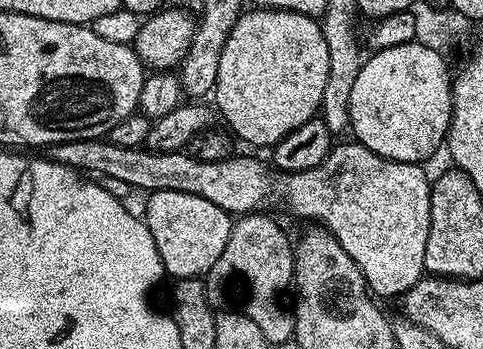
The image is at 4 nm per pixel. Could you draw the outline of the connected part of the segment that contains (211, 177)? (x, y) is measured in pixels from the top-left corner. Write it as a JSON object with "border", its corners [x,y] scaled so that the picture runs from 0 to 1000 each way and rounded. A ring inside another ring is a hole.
{"border":[[[197,393],[106,415],[99,418],[97,438],[110,458],[147,473],[170,499],[199,501],[203,510],[228,507],[251,530],[277,530],[308,553],[379,547],[387,559],[412,559],[435,582],[445,582],[445,593],[462,593],[462,605],[476,616],[530,610],[555,602],[555,587],[590,585],[623,622],[652,622],[660,630],[654,636],[679,656],[685,673],[694,673],[694,685],[702,685],[702,708],[710,708],[710,719],[718,719],[718,731],[735,742],[756,814],[783,854],[828,854],[882,791],[884,662],[892,662],[892,507],[890,499],[880,499],[882,476],[853,461],[812,461],[787,450],[776,444],[776,433],[731,398],[723,398],[716,415],[692,413],[689,430],[681,436],[677,456],[669,456],[669,467],[660,467],[660,479],[617,496],[584,496],[524,450],[484,444],[453,467],[429,467],[404,456],[389,433],[325,438],[319,427],[298,421],[246,421],[224,398]]]}

